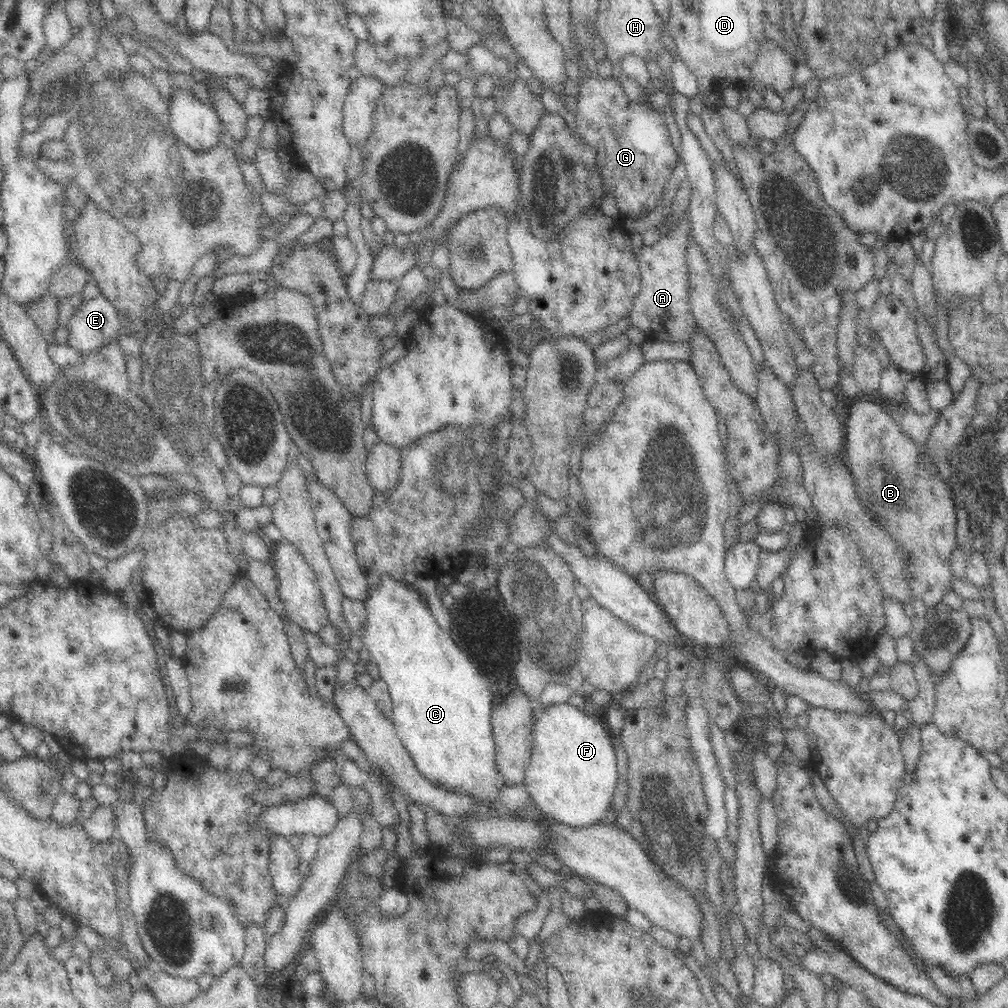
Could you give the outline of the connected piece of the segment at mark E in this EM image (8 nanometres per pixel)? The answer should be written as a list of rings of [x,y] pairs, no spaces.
[[[101,294],[91,300],[84,299],[77,308],[74,309],[73,314],[65,325],[68,335],[64,346],[68,346],[71,350],[84,356],[89,352],[102,348],[102,346],[111,342],[113,340],[112,338],[117,337],[119,326],[118,312],[106,297]]]

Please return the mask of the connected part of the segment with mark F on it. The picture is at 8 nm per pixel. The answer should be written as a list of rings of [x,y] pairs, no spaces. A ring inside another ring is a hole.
[[[568,703],[554,704],[554,706],[535,704],[532,746],[523,778],[524,787],[533,801],[534,808],[547,818],[578,828],[605,819],[618,780],[614,752],[614,745],[603,719],[594,714],[586,715],[582,707]]]

